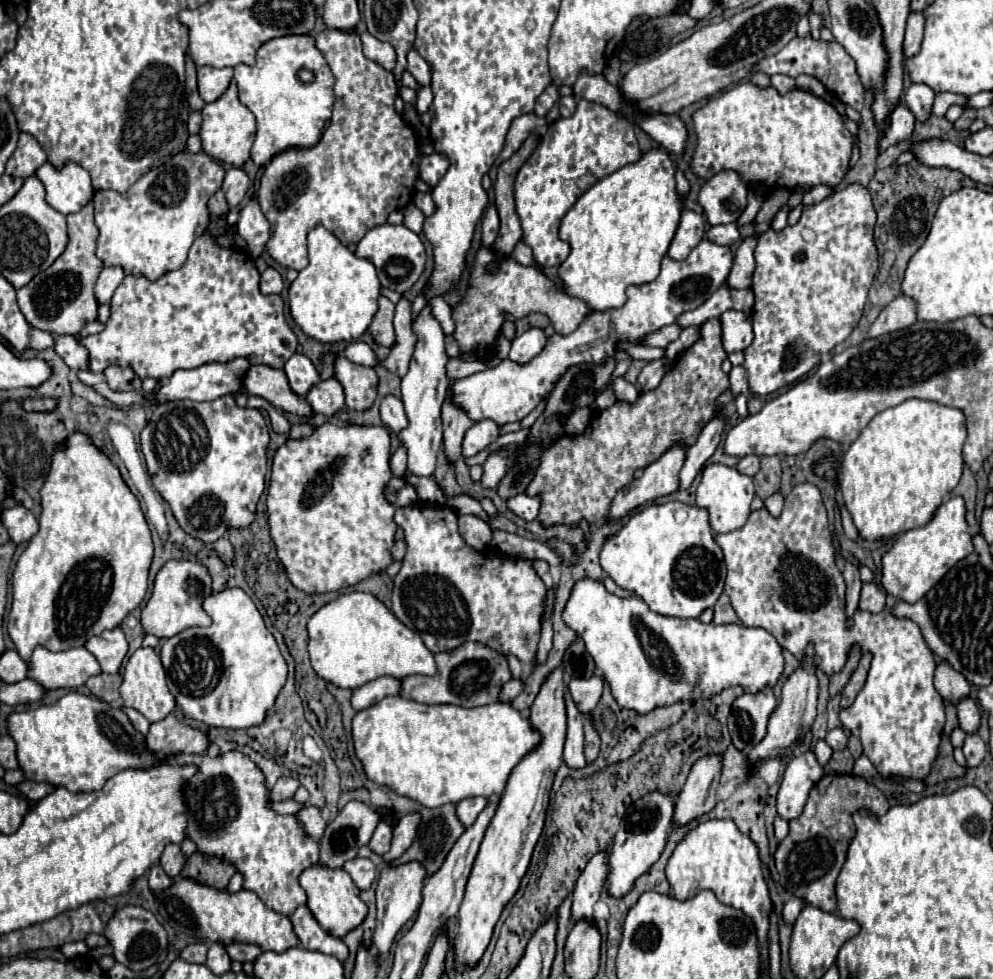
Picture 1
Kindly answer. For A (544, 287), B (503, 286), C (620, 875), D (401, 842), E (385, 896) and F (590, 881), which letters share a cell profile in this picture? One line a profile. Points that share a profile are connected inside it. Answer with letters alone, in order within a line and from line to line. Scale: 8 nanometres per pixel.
A B
C
D
E
F

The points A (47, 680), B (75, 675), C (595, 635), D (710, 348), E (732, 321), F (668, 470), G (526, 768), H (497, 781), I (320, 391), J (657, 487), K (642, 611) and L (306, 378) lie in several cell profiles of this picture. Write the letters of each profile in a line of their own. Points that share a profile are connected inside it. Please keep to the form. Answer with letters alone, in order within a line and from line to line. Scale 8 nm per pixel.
A B
C K
D
E
F J
G
H
I
L

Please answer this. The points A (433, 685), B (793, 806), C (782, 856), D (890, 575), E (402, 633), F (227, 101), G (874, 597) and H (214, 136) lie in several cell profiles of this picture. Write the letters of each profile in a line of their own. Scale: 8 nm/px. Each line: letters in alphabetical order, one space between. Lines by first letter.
A
B
C
D
E
F H
G

